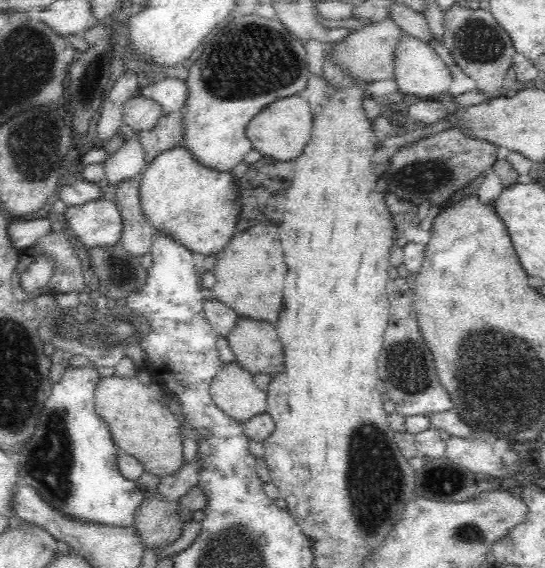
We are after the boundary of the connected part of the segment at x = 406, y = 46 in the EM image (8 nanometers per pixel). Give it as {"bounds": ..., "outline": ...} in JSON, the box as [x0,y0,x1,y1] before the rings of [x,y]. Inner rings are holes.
{"bounds":[393,34,452,99],"outline":[[[403,34],[396,43],[393,52],[393,78],[402,96],[417,95],[425,99],[433,99],[439,93],[446,92],[452,82],[446,64],[427,42],[411,35]]]}

